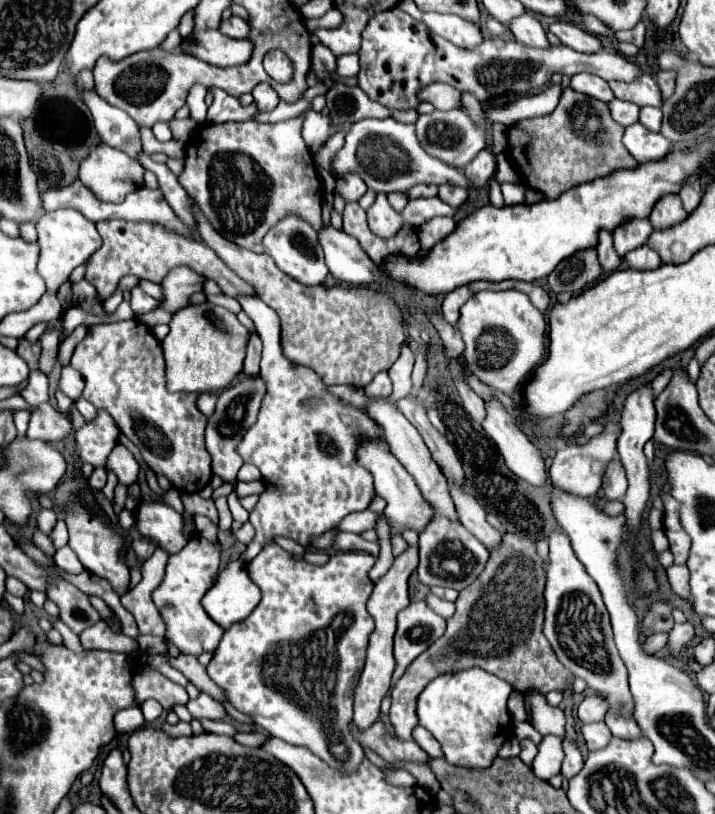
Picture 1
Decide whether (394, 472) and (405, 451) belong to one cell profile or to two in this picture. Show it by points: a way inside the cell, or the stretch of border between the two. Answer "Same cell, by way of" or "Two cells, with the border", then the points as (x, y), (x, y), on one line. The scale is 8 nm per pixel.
Two cells, with the border (382, 437), (388, 442), (393, 456), (396, 456), (396, 459), (400, 461), (404, 469), (412, 475), (424, 499)

